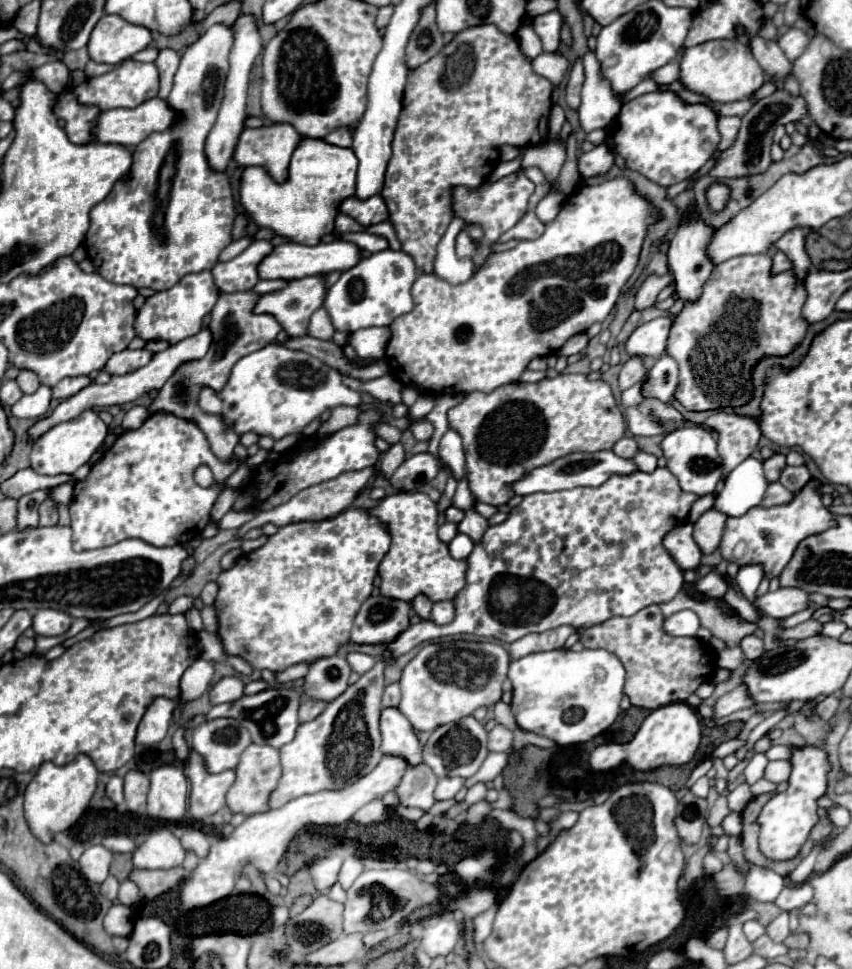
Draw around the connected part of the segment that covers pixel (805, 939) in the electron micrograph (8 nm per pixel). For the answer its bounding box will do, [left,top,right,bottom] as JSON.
[785,933,809,949]

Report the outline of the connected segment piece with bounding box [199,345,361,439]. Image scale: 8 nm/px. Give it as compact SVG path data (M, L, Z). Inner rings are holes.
M267 345L243 359L239 359L231 371L231 377L221 393L203 389L199 405L205 413L223 415L233 425L237 435L255 431L259 435L271 435L281 439L289 433L303 431L323 411L339 405L361 405L361 393L343 385L341 373L327 367L305 351L293 351L283 345Z

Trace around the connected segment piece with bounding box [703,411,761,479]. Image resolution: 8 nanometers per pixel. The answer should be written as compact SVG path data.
M717 411L703 425L719 433L717 449L721 453L721 465L725 465L721 479L725 479L741 461L745 461L757 449L761 439L757 421L747 415Z

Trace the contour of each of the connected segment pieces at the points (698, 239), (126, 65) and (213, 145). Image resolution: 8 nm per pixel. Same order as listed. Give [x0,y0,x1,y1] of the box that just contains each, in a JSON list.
[[667,221,715,303],[71,59,159,111],[205,13,263,171]]

